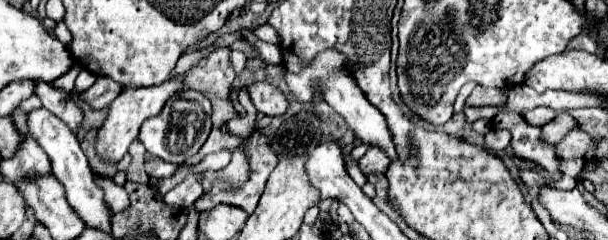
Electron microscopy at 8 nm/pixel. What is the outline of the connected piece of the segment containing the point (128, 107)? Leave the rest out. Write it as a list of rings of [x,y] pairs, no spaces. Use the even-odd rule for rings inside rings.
[[[167,79],[161,85],[155,87],[127,87],[121,91],[121,95],[111,103],[111,111],[107,115],[107,119],[103,121],[101,129],[99,129],[99,139],[97,139],[97,153],[101,155],[101,159],[105,161],[121,161],[123,155],[127,153],[129,145],[137,139],[139,135],[139,127],[145,119],[155,117],[161,113],[163,105],[167,103],[167,99],[179,91],[185,89],[183,79]]]

